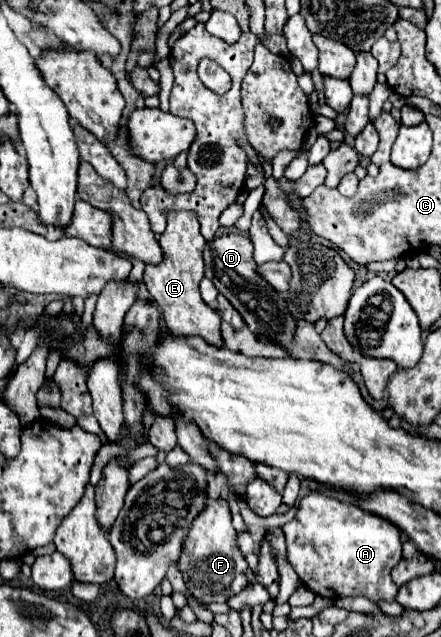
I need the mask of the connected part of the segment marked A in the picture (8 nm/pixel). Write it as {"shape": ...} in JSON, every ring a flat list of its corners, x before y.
{"shape":[[310,492,298,506,292,522,282,526,286,536,288,562,300,580,318,596,366,596,372,602,392,602,398,586,390,578,390,570,402,558,400,530,382,516,364,512,354,504]]}

